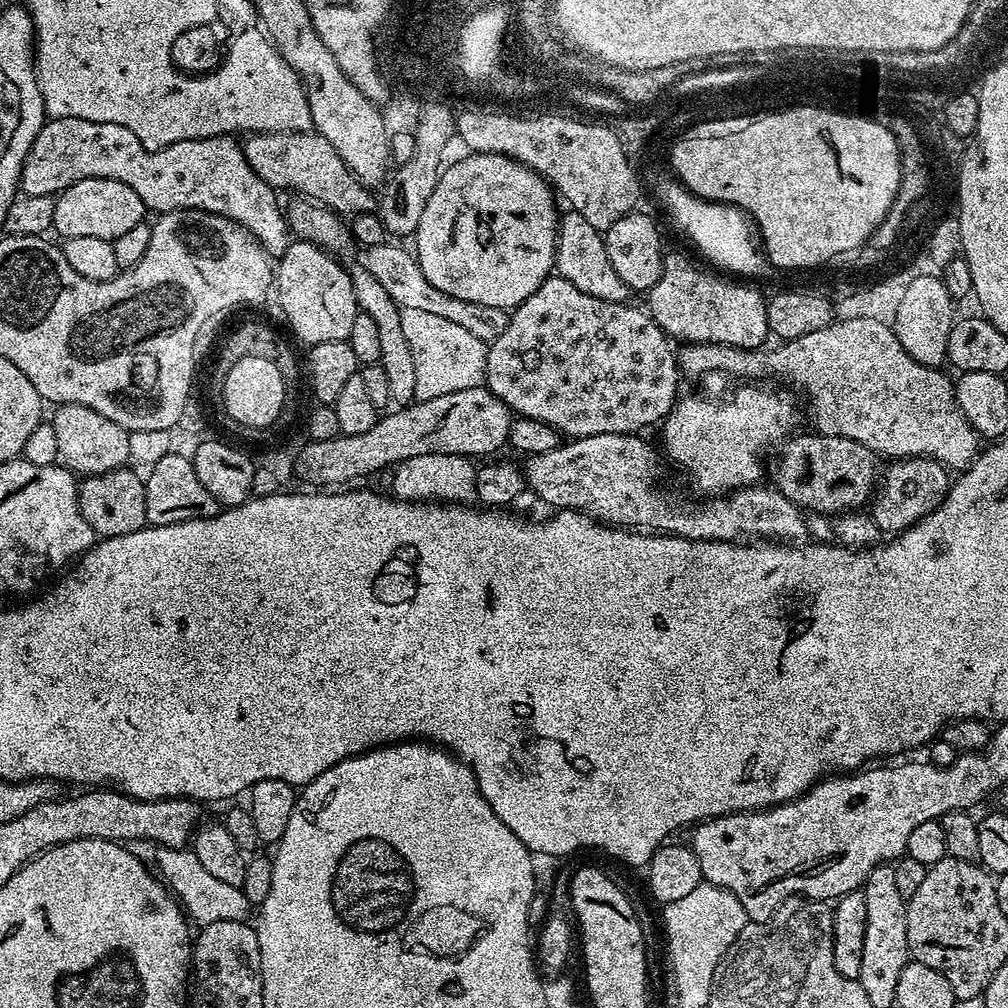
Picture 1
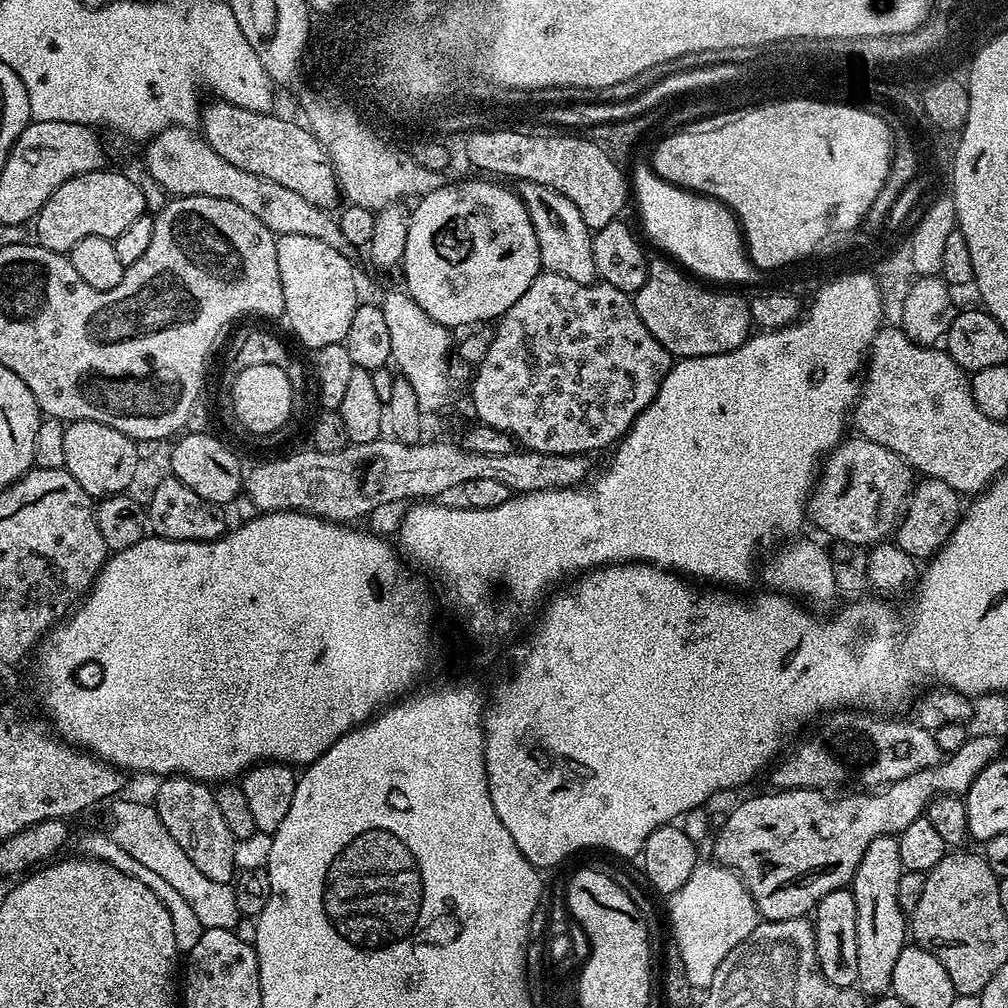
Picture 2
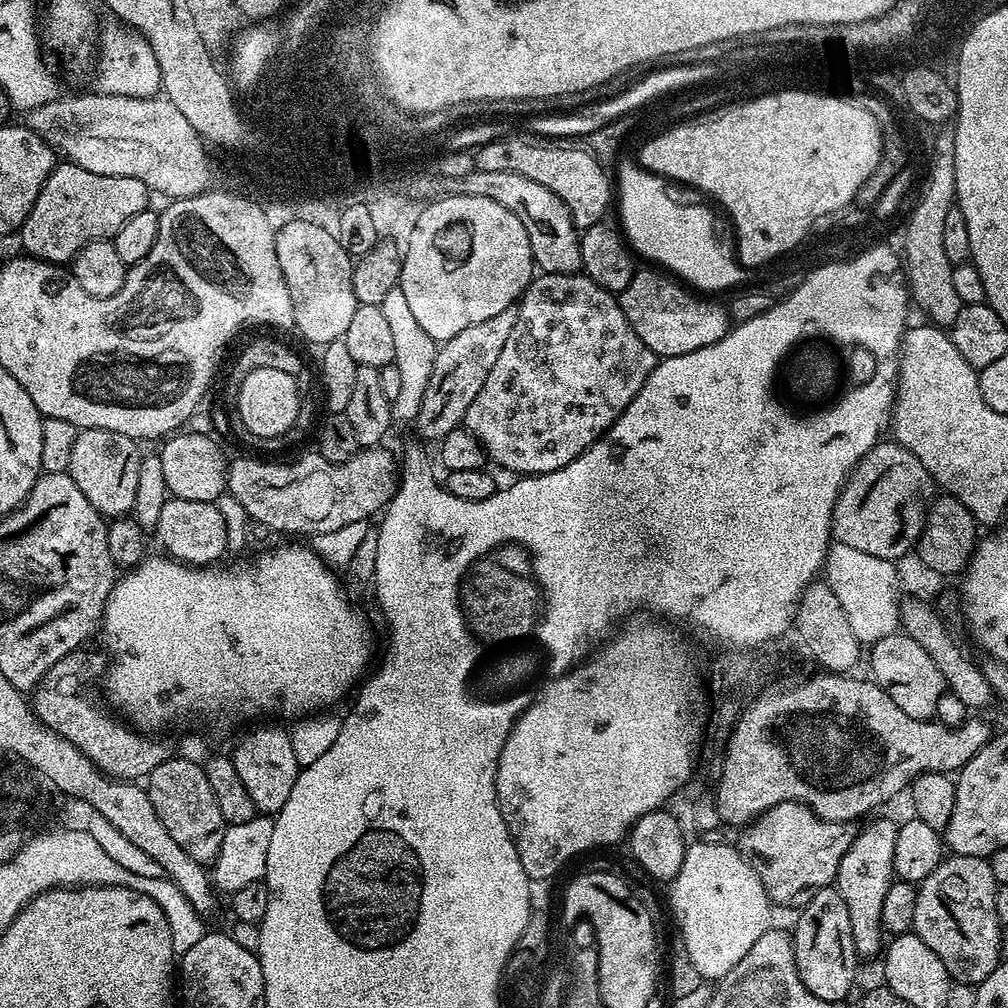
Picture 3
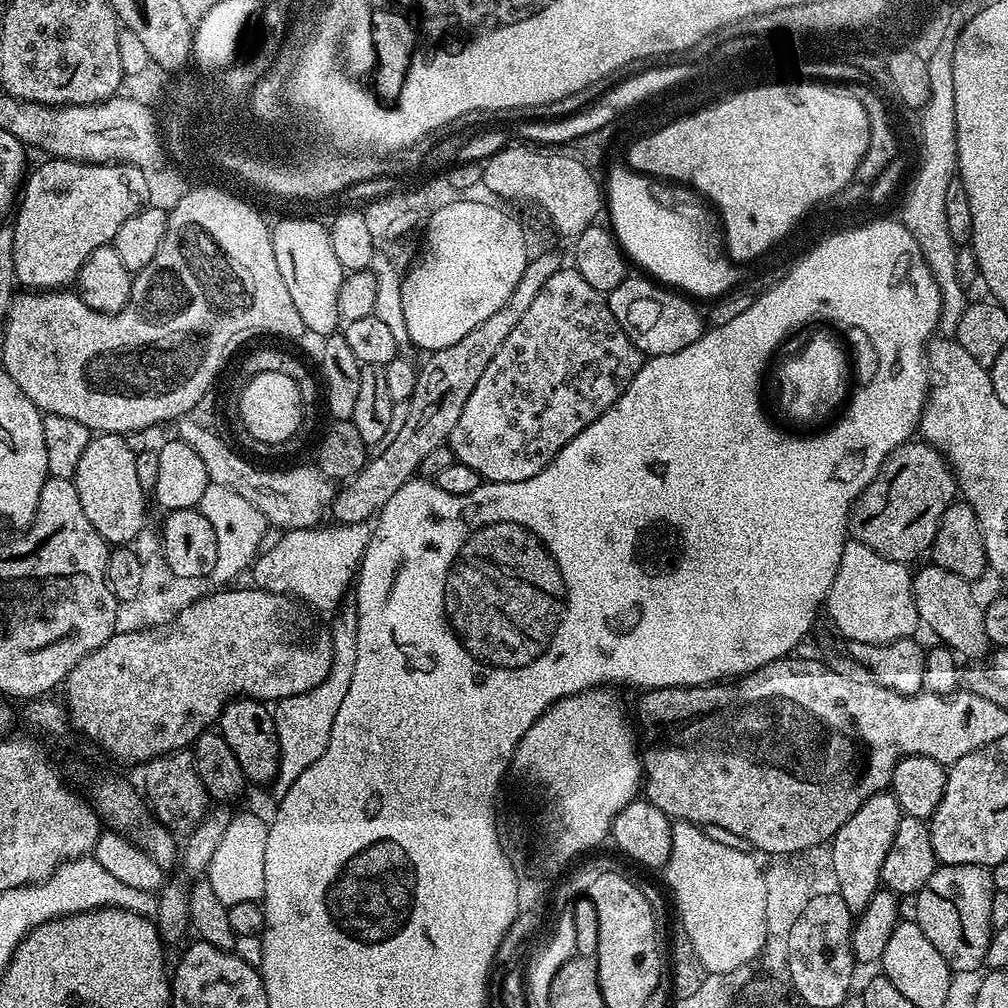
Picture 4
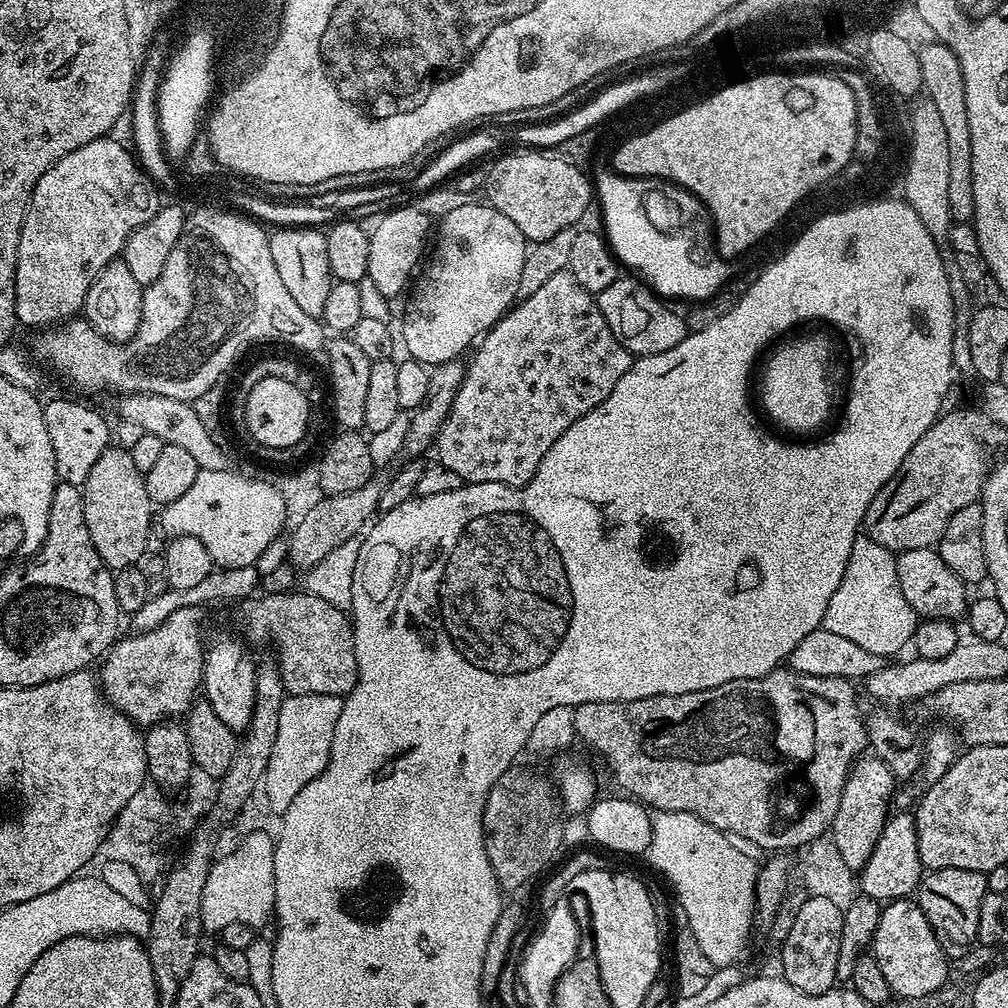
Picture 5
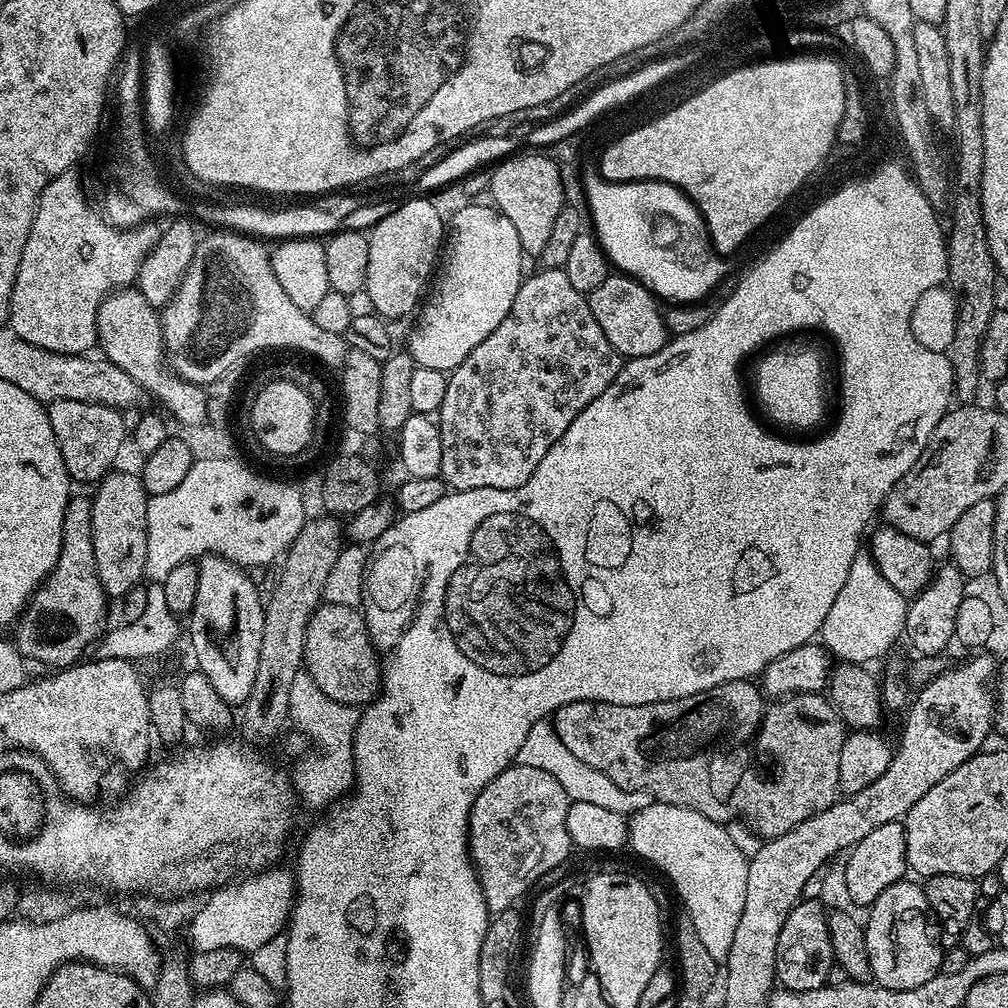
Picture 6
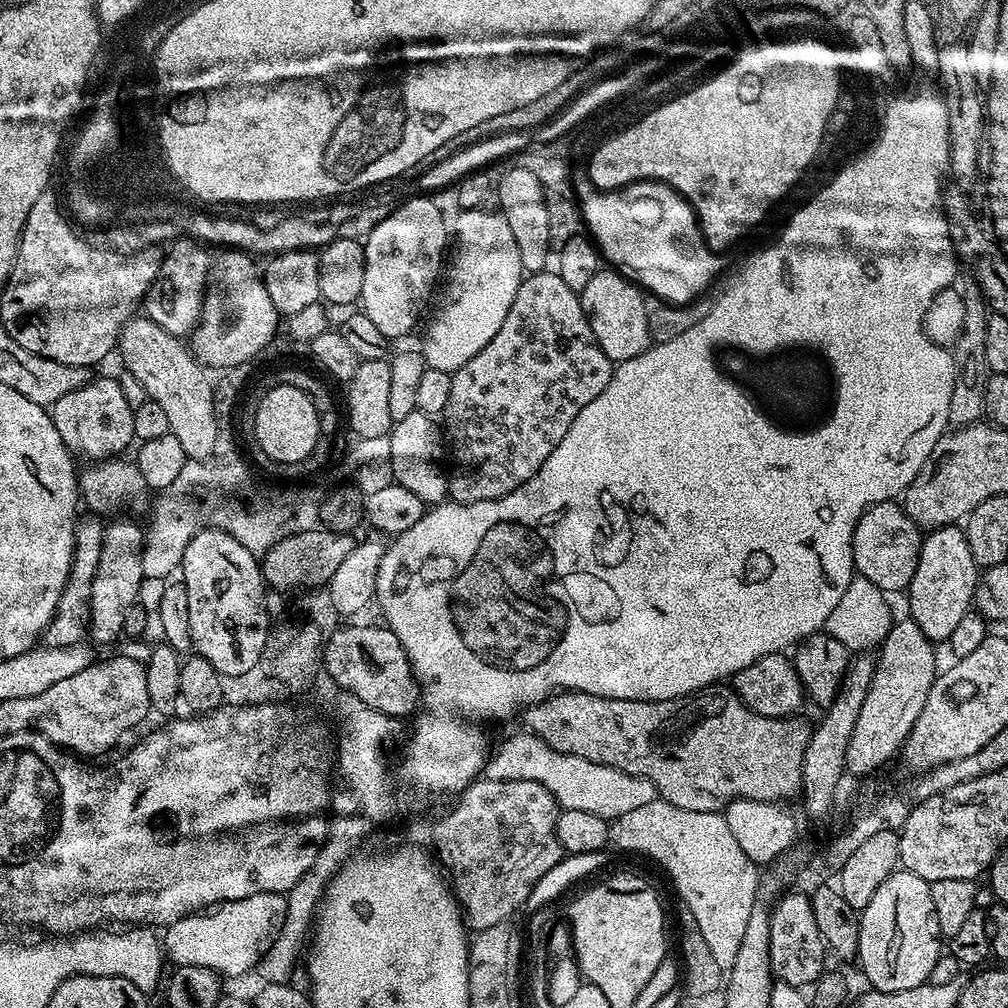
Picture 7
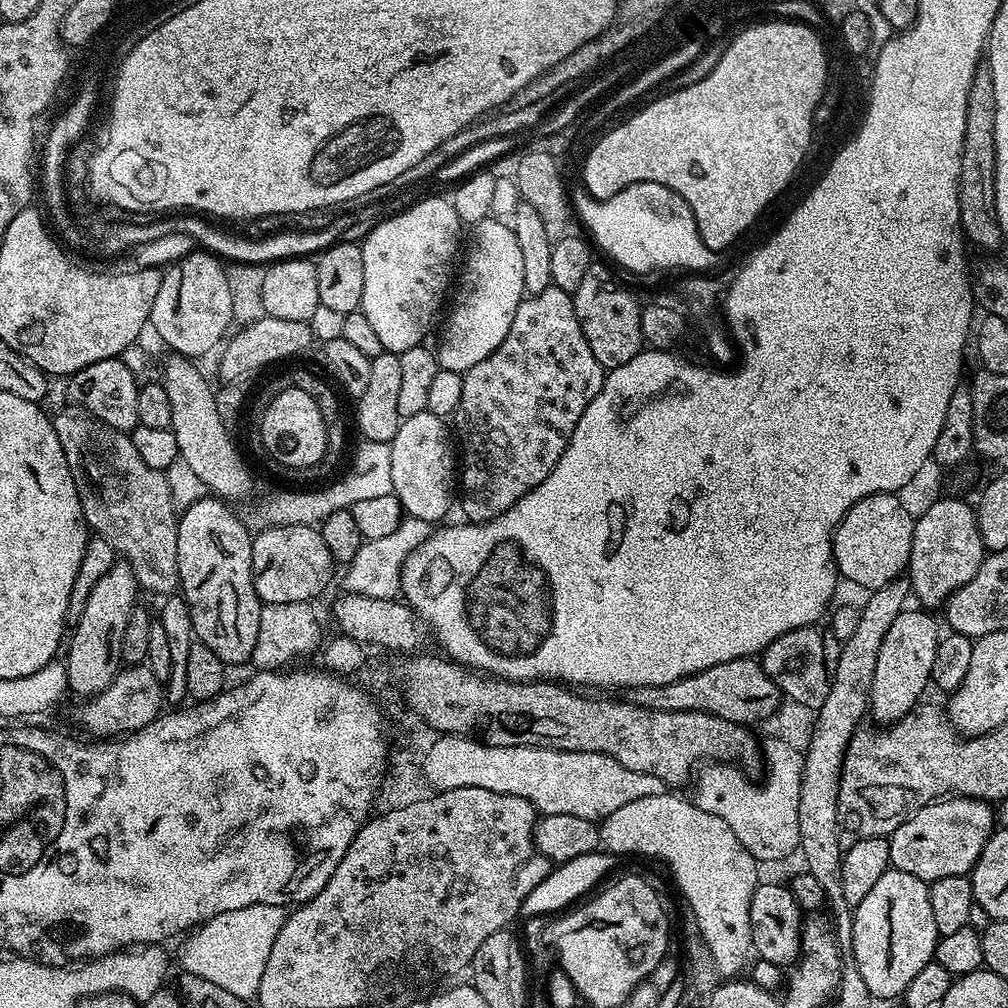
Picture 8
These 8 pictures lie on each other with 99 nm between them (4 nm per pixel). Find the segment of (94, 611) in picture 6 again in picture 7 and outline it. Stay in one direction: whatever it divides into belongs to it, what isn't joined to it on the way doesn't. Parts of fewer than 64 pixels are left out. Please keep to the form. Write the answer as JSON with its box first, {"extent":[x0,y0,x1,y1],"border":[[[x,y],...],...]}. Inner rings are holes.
{"extent":[42,514,106,648],"border":[[[84,514],[77,519],[74,530],[74,554],[62,598],[54,610],[54,618],[48,623],[48,629],[42,633],[42,640],[49,648],[65,648],[85,643],[89,635],[90,590],[94,586],[94,574],[98,574],[98,557],[102,554],[102,538],[106,524],[95,514]]]}

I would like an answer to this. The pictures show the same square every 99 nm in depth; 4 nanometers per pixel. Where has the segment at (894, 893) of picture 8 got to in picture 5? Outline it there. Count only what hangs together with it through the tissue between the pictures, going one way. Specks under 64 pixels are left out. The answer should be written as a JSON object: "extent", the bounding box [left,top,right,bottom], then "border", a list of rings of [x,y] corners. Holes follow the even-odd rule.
{"extent":[870,899,950,1001],"border":[[[915,899],[890,900],[881,907],[878,930],[872,939],[870,954],[878,962],[878,970],[886,977],[890,990],[904,1000],[927,1001],[945,987],[950,961],[944,955],[926,914]]]}

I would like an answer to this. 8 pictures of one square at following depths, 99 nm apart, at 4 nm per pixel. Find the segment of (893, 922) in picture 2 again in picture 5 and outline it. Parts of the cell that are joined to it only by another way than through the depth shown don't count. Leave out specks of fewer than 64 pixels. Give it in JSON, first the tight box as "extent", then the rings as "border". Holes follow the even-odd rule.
{"extent":[830,754,898,873],"border":[[[864,754],[857,759],[848,774],[848,781],[842,790],[842,798],[838,802],[838,814],[830,829],[830,839],[837,846],[849,870],[859,873],[866,866],[870,854],[874,854],[874,844],[882,834],[884,823],[890,815],[888,803],[892,800],[892,791],[898,787],[890,766],[879,760],[874,754]]]}

